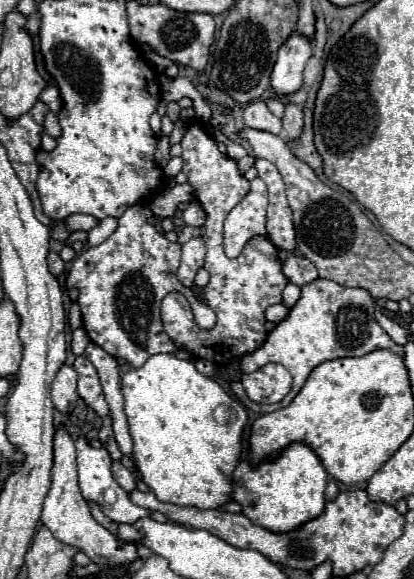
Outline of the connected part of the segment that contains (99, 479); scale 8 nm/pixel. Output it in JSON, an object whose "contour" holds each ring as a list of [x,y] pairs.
{"contour":[[[75,441],[75,447],[77,447],[77,461],[81,461],[81,483],[79,483],[79,487],[81,487],[81,493],[87,501],[95,501],[101,507],[101,511],[109,519],[113,519],[115,523],[135,523],[143,517],[151,517],[151,511],[131,503],[127,493],[113,479],[113,475],[111,475],[111,457],[103,447],[93,449],[93,447],[87,445],[87,441]]]}

